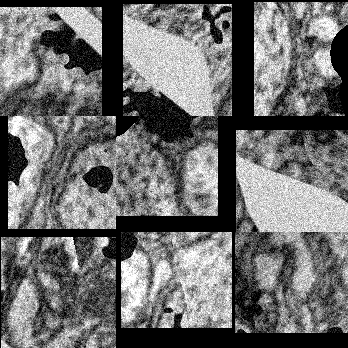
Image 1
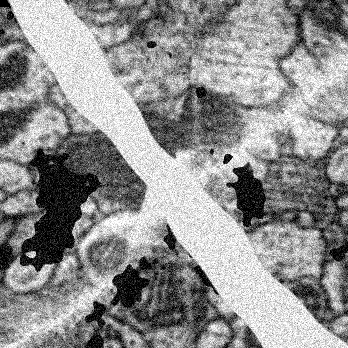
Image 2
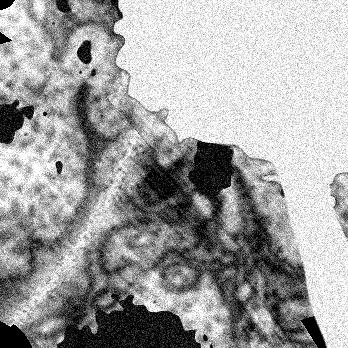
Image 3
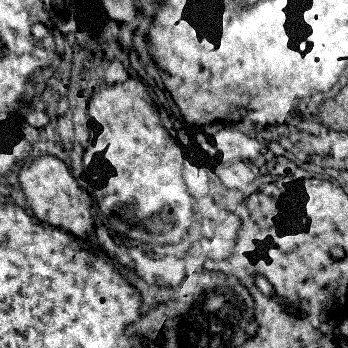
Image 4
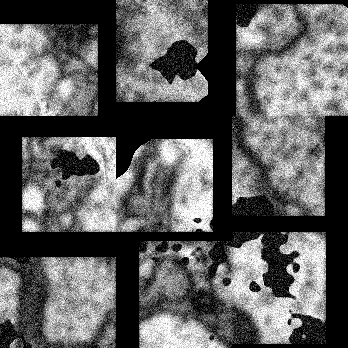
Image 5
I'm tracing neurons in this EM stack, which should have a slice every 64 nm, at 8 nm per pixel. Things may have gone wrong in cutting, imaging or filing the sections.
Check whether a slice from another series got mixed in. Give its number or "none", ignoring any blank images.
2

